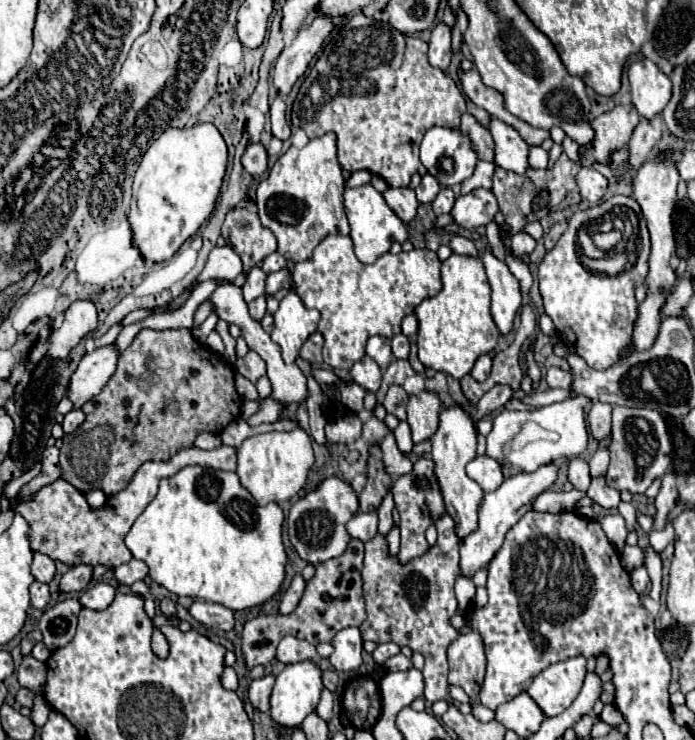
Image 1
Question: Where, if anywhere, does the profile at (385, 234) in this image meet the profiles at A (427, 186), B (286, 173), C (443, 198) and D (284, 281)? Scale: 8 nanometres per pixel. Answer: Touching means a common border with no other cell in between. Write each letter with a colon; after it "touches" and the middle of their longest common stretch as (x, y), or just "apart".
A: apart
B: touches (345, 212)
C: apart
D: apart

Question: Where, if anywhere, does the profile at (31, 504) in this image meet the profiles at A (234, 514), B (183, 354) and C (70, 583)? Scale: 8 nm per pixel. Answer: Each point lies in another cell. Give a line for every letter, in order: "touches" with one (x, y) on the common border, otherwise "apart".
A: touches (157, 492)
B: touches (145, 462)
C: touches (82, 564)

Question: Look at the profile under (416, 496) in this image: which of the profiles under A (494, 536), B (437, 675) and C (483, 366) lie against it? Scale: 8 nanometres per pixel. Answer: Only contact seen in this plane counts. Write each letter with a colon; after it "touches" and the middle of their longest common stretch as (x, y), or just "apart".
A: apart
B: touches (411, 558)
C: apart

